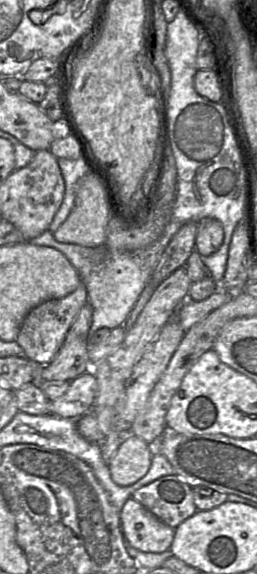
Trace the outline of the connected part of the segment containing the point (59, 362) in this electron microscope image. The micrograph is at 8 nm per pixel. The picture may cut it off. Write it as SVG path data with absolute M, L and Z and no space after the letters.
M87 302L70 326L63 345L54 359L42 366L41 382L72 381L84 373L95 376L95 366L88 357L88 335L93 309Z

